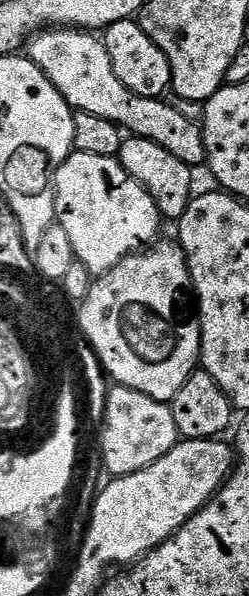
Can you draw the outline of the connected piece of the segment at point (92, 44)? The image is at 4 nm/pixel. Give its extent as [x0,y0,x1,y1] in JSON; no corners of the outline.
[28,28,207,164]

